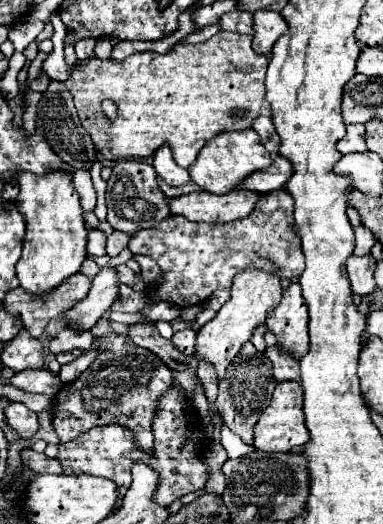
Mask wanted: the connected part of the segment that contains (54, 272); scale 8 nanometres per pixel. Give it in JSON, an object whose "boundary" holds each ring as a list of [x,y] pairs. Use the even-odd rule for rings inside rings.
{"boundary":[[[19,172],[19,196],[17,206],[27,222],[27,234],[23,242],[23,256],[17,262],[17,278],[21,288],[35,296],[45,296],[55,290],[63,280],[77,274],[85,260],[87,226],[79,206],[79,196],[71,184],[71,174],[51,172],[37,176],[31,172]]]}

